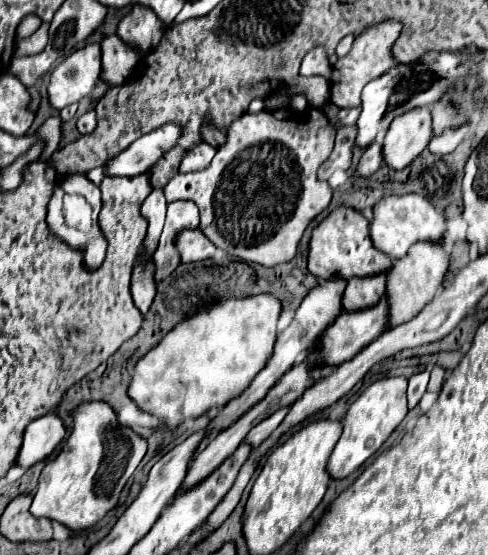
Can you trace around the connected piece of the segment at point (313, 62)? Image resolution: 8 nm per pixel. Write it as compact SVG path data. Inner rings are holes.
M317 46L310 50L303 58L300 74L302 76L323 75L327 80L332 77L332 65L329 63L329 57L323 46Z

